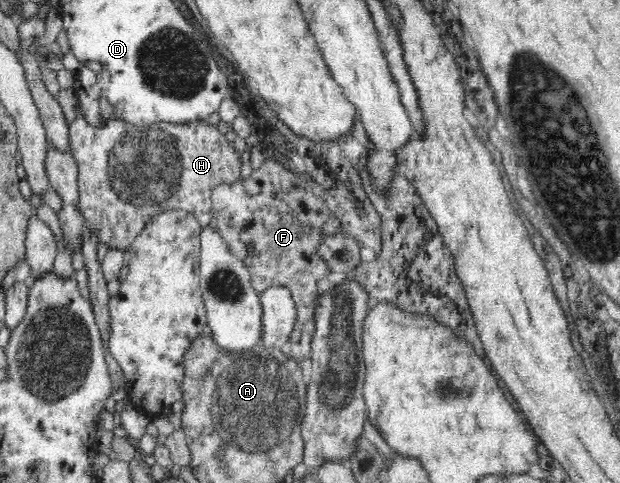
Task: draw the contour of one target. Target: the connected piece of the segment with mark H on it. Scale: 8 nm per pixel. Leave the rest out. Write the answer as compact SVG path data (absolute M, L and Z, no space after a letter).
M107 104L100 109L103 120L98 126L90 125L82 112L69 125L70 152L78 165L78 200L74 207L83 218L84 243L90 238L98 238L99 244L107 244L110 249L127 250L153 216L178 209L192 213L202 228L208 227L213 217L213 188L232 184L240 178L241 154L236 152L233 143L206 122L178 125L155 123L134 127L134 124L122 121L114 108Z

